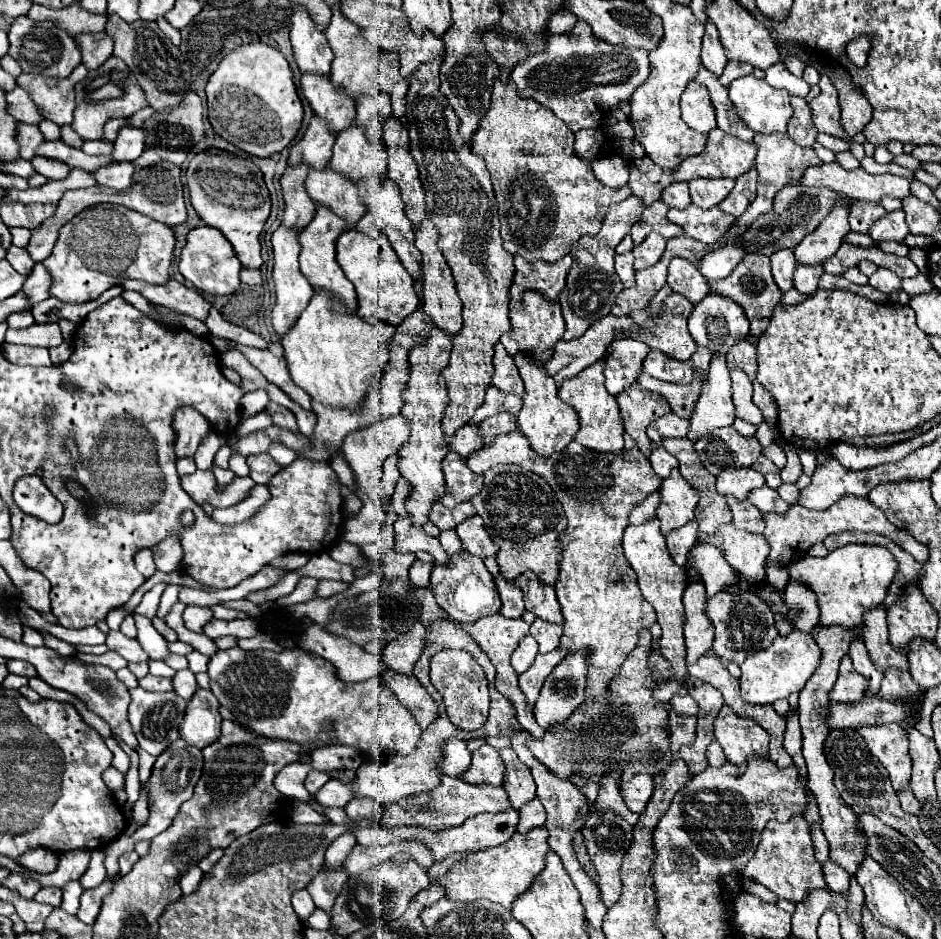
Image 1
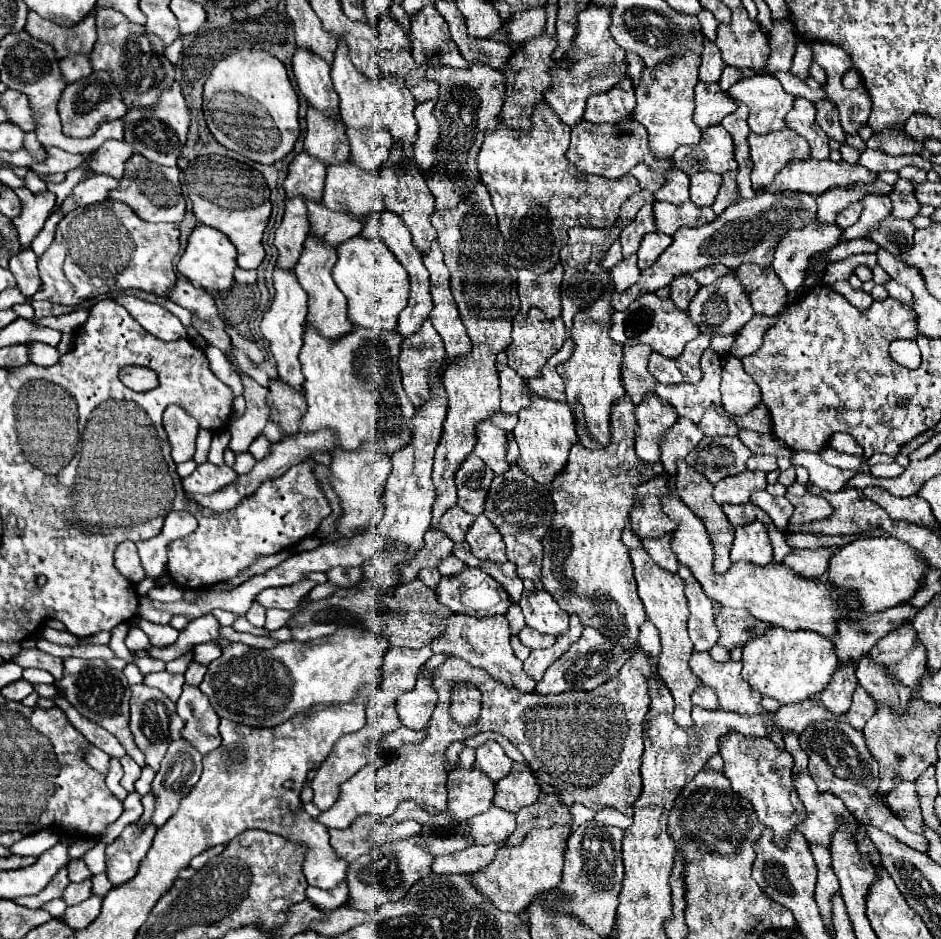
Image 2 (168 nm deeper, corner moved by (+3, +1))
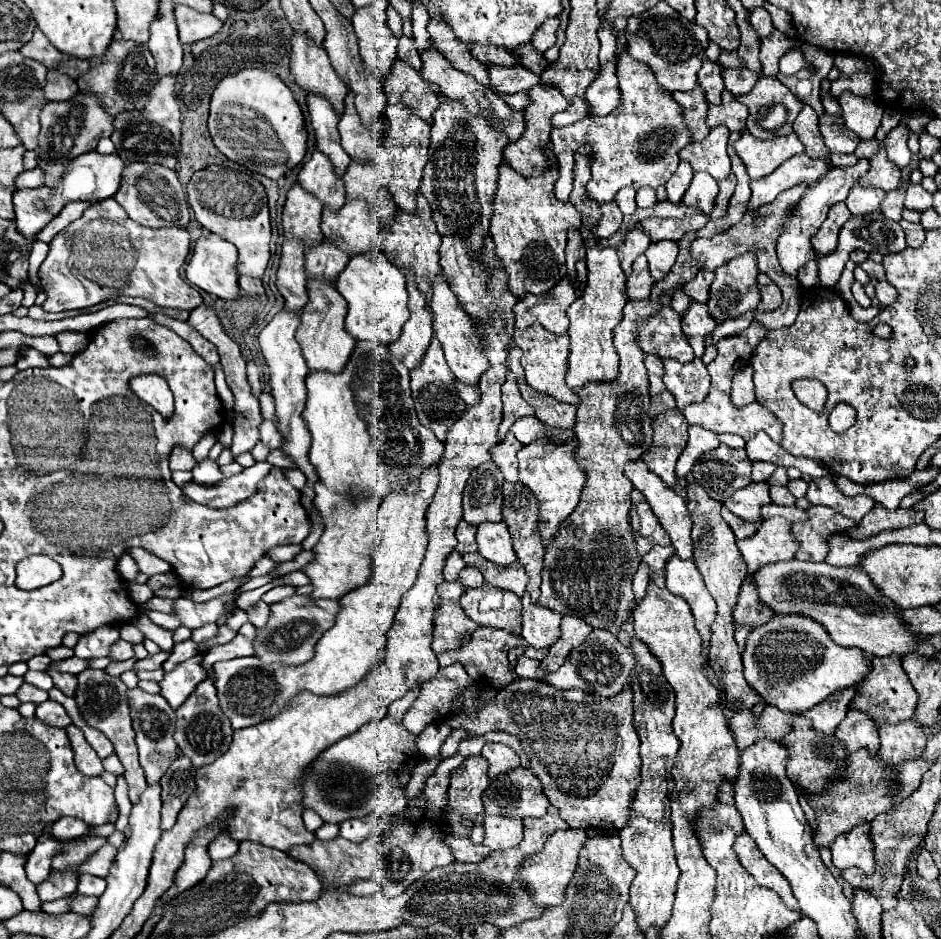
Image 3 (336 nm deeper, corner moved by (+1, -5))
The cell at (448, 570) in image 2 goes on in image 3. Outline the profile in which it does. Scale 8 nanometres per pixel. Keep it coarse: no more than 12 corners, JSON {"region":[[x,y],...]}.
{"region":[[468,566],[460,572],[466,588],[482,588],[484,576]]}

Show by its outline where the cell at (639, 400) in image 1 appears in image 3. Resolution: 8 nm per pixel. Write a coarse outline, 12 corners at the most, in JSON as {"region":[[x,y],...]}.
{"region":[[680,410],[654,420],[642,460],[664,484],[678,482],[676,460],[688,440]]}

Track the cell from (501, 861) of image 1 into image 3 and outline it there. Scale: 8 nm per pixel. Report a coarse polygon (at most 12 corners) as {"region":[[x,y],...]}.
{"region":[[586,830],[554,832],[520,878],[538,906],[566,896]]}

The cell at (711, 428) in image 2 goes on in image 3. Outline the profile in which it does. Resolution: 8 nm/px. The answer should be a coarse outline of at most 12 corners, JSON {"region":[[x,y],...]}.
{"region":[[720,434],[720,442],[734,448],[746,446],[736,434]]}

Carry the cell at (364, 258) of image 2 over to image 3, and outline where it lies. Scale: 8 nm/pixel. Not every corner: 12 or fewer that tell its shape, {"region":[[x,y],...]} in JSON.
{"region":[[378,250],[336,280],[356,340],[392,344],[408,320],[406,276]]}

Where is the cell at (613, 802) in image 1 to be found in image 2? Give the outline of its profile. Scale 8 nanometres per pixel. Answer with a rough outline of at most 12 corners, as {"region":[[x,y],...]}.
{"region":[[610,806],[596,814],[596,820],[622,830],[632,824],[630,816]]}

